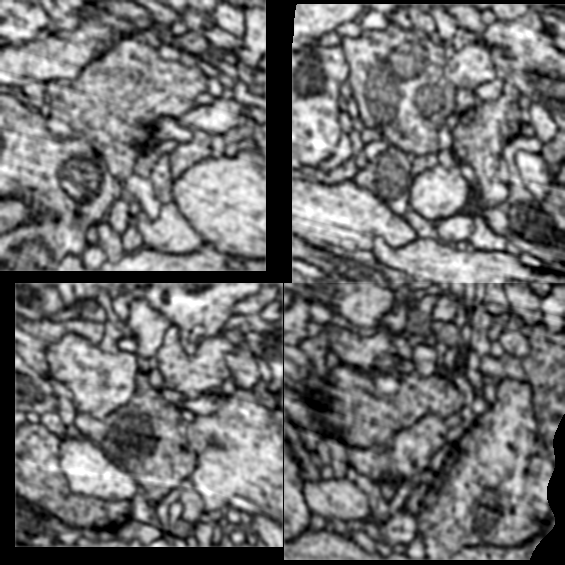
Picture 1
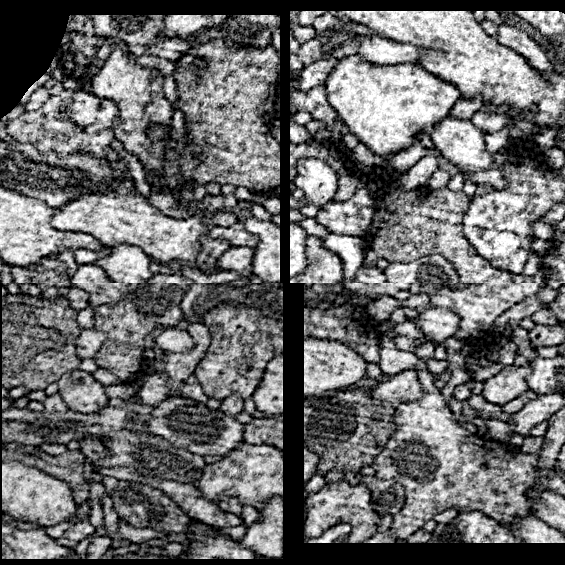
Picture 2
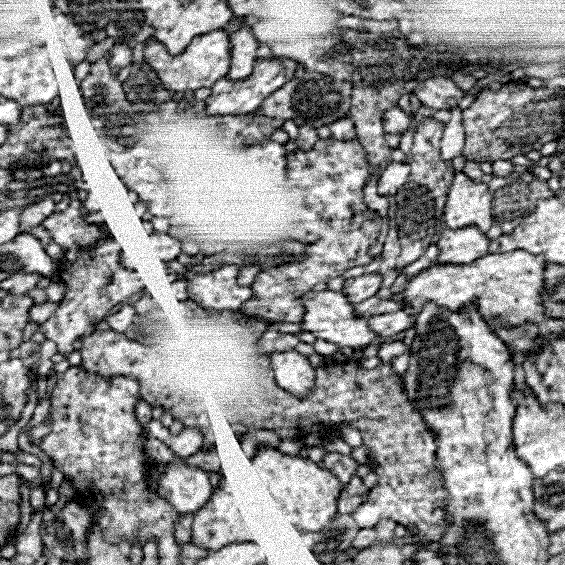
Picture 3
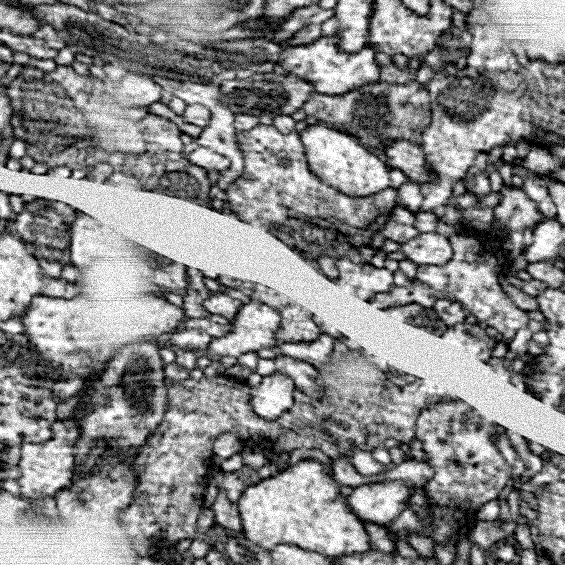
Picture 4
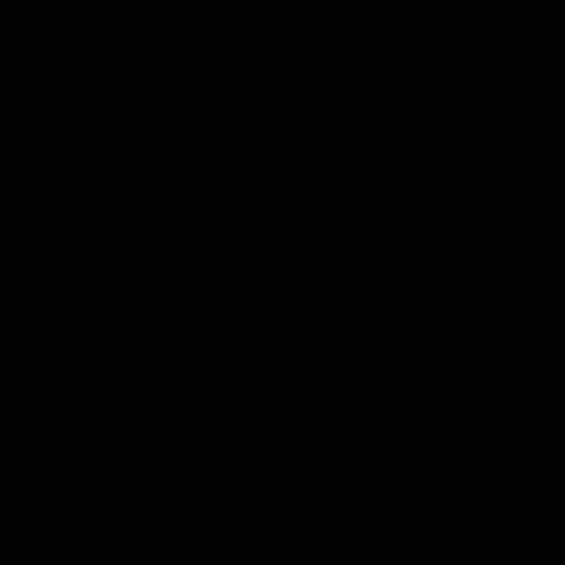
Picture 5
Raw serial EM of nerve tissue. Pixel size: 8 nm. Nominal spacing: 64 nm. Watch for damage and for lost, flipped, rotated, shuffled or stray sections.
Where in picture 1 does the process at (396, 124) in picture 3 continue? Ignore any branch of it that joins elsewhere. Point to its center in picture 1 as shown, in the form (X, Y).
(544, 127)

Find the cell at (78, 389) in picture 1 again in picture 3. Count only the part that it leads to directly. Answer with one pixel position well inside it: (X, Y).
(270, 74)

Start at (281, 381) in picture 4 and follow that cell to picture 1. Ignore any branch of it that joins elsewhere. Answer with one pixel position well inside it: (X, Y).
(221, 116)

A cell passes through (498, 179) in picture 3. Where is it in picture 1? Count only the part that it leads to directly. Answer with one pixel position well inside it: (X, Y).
(388, 177)

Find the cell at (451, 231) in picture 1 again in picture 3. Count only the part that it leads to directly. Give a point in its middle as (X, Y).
(459, 247)

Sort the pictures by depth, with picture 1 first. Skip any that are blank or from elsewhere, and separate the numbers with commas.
1, 2, 4, 3

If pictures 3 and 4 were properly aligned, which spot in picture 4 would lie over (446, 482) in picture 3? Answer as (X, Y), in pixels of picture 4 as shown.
(136, 504)

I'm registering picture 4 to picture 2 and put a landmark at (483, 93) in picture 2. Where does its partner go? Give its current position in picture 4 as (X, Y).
(393, 550)

